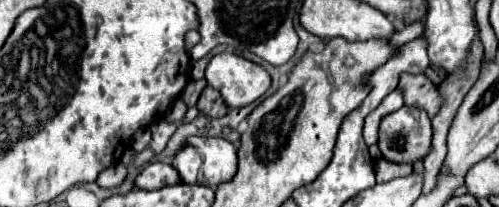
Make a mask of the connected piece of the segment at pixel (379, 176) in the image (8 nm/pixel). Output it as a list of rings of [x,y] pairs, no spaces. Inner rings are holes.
[[[380,158],[376,162],[376,180],[378,182],[388,182],[388,180],[394,180],[396,176],[406,176],[412,170],[414,170],[412,164],[394,164],[390,160]]]

